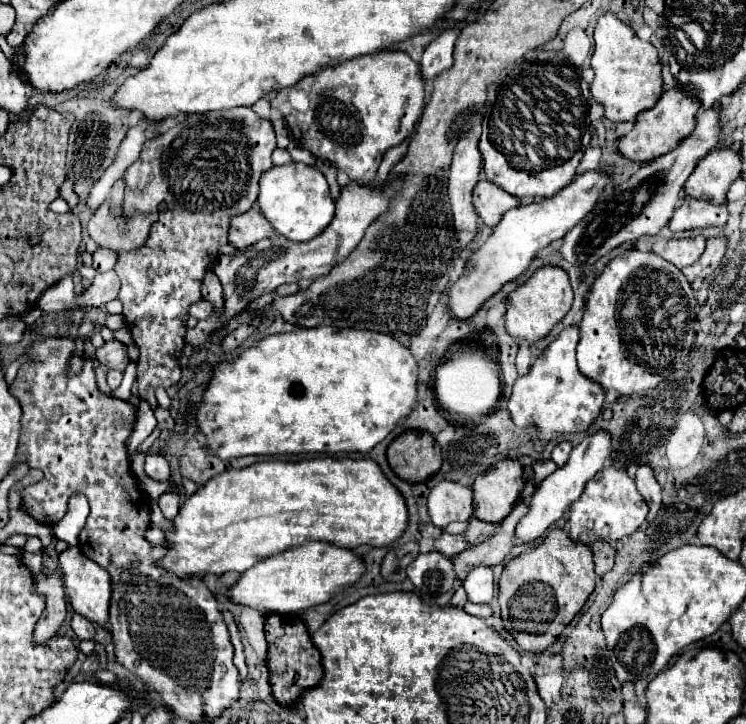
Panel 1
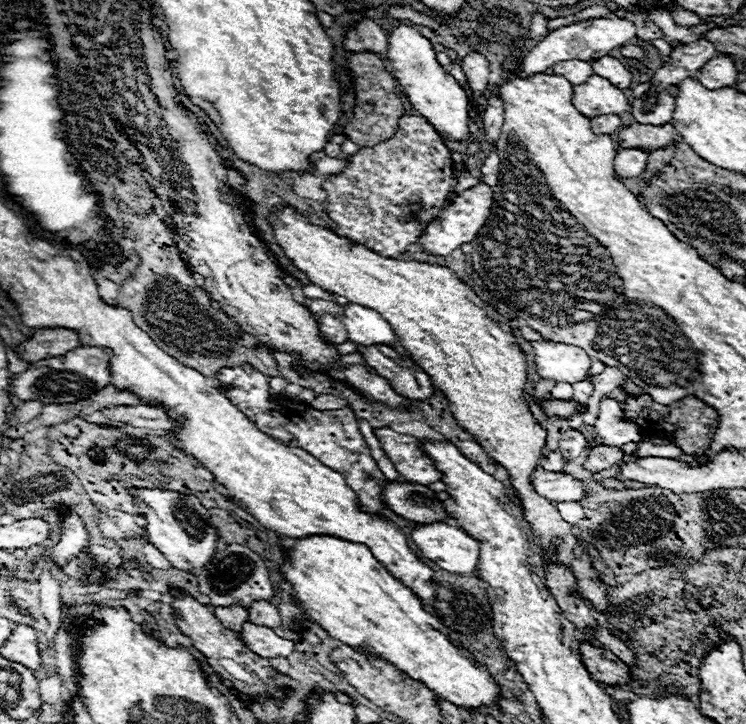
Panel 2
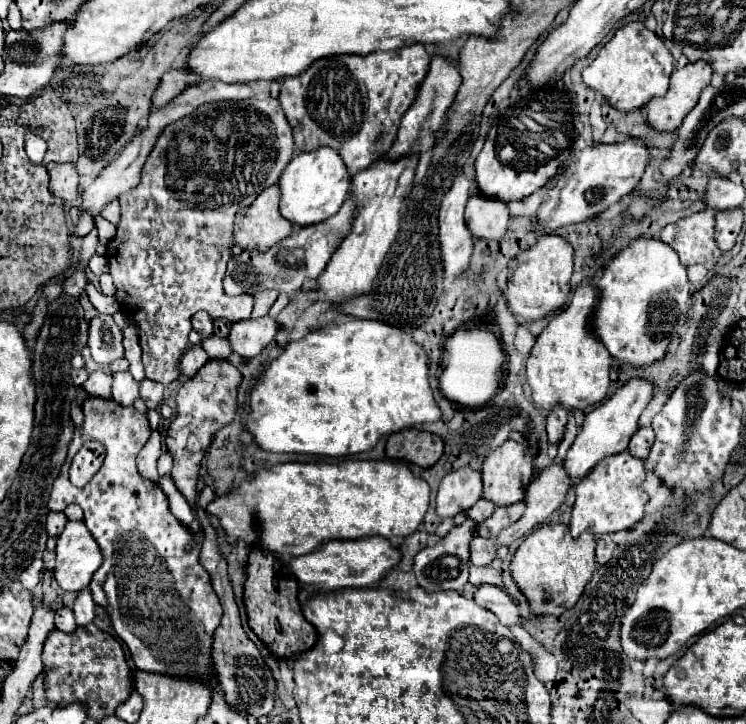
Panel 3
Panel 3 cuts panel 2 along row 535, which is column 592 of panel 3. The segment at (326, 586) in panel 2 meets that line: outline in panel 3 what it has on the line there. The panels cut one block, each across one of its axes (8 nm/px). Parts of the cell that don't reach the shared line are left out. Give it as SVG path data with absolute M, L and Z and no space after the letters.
M636 238L620 250L598 280L600 304L592 320L596 336L620 362L648 366L660 360L672 336L686 324L690 308L690 288L686 268L680 264L672 246L654 238Z

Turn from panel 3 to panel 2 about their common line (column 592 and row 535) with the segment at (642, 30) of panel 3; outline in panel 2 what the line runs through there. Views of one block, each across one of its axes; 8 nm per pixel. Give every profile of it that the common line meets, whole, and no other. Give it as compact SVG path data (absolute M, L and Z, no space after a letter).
M64 508L64 522L62 522L62 538L56 546L46 548L46 554L58 568L66 568L70 560L74 560L86 546L90 544L90 536L78 518L76 512Z

